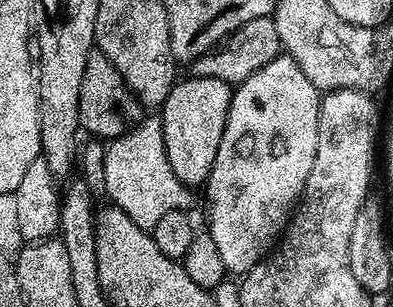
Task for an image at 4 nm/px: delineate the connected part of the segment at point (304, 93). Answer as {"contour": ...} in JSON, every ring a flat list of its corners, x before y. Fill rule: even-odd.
{"contour":[[286,55,273,58,261,67,261,71,234,86,216,161,205,182,208,201,206,228,213,243,217,243,228,274,247,274,271,252,286,230,288,220,303,196,309,171,313,171,313,159,317,159,320,100,320,90,305,79,305,71,301,71,294,59]]}

